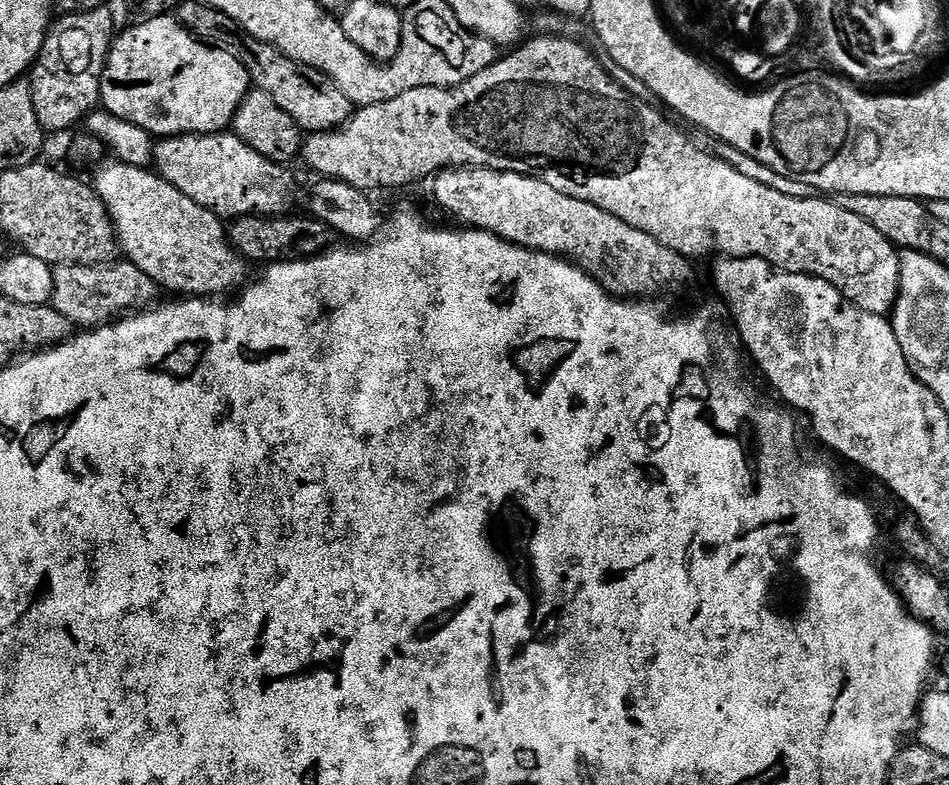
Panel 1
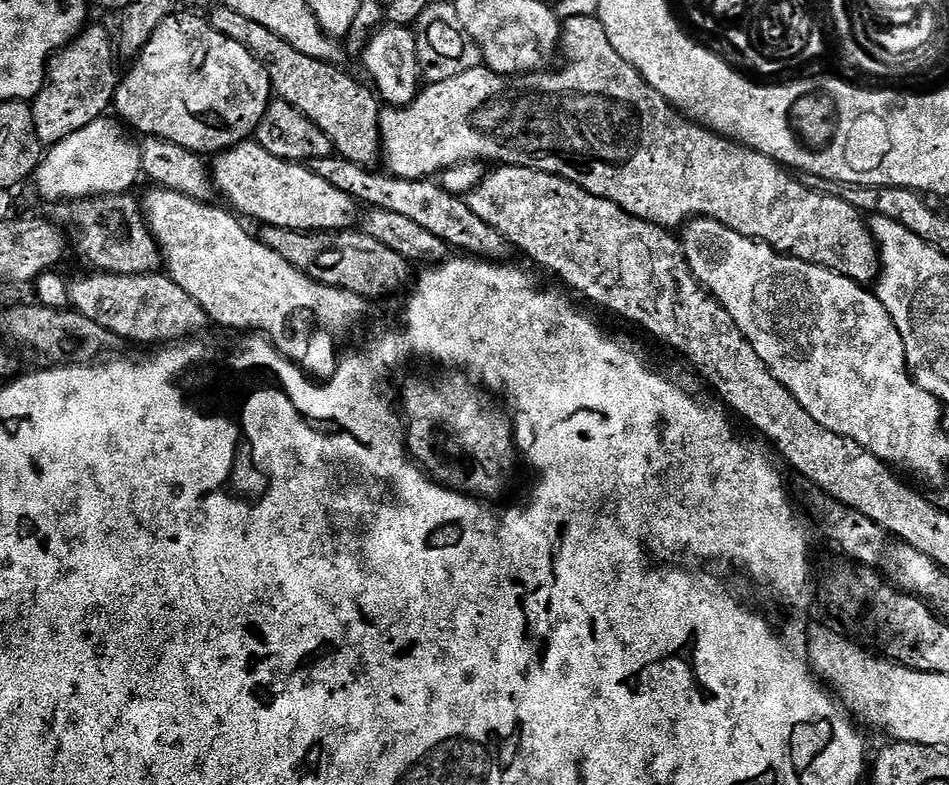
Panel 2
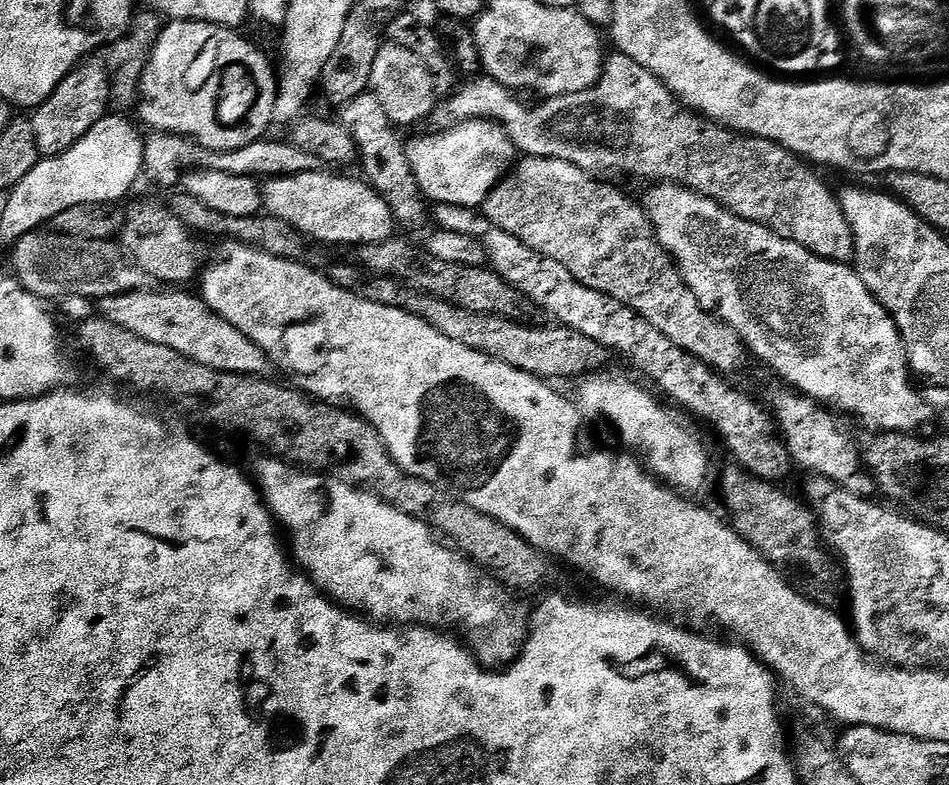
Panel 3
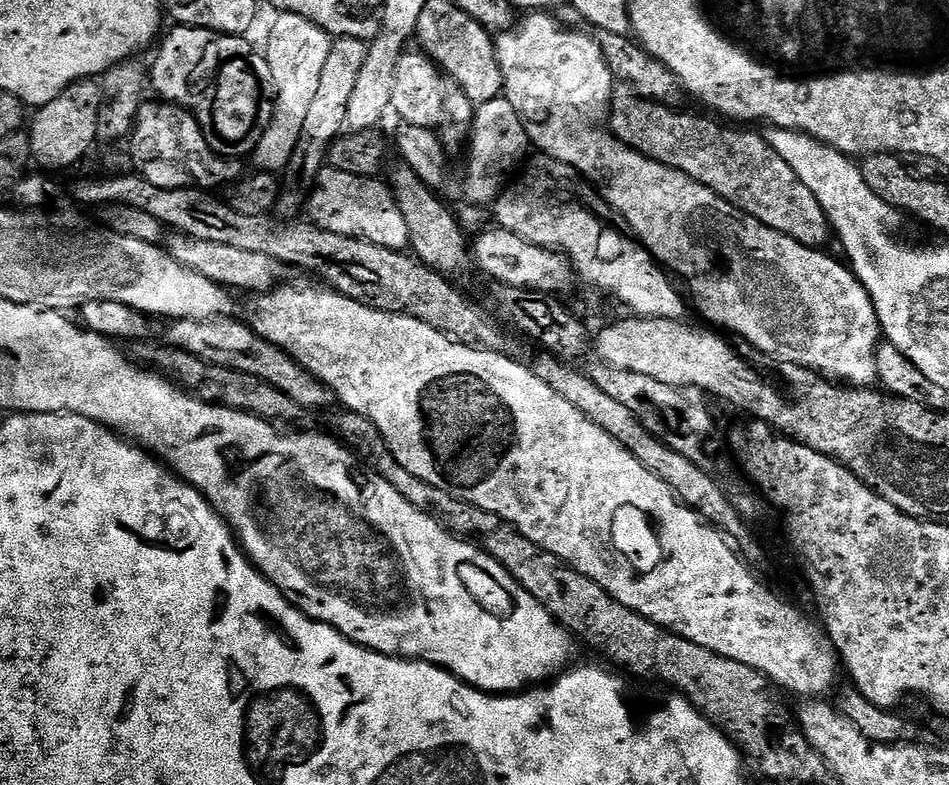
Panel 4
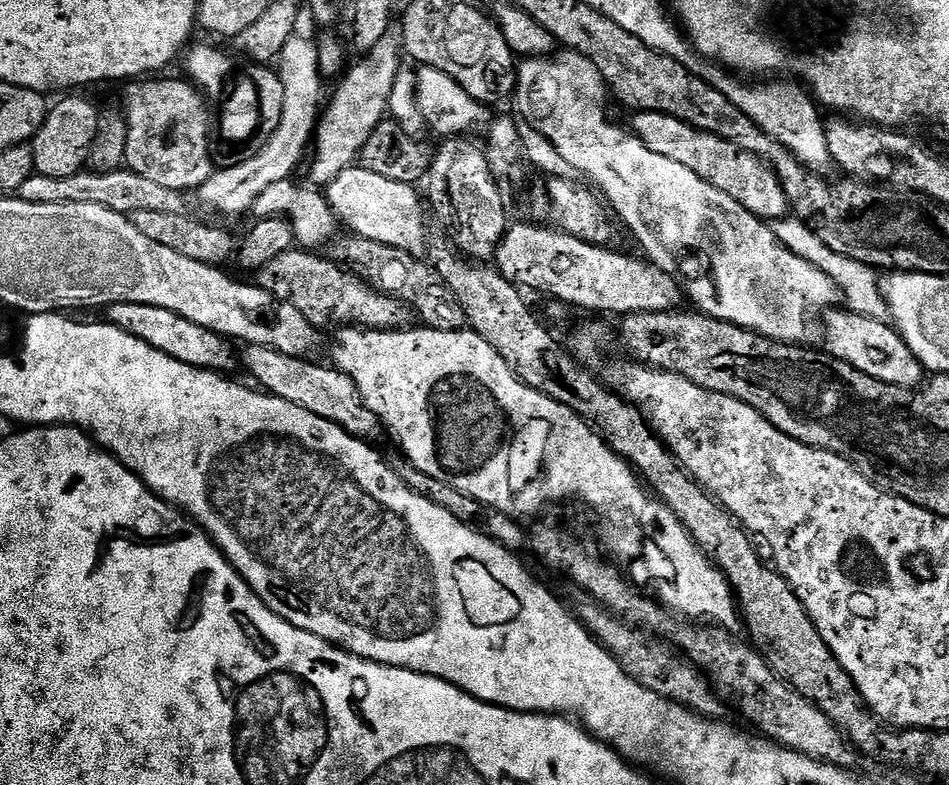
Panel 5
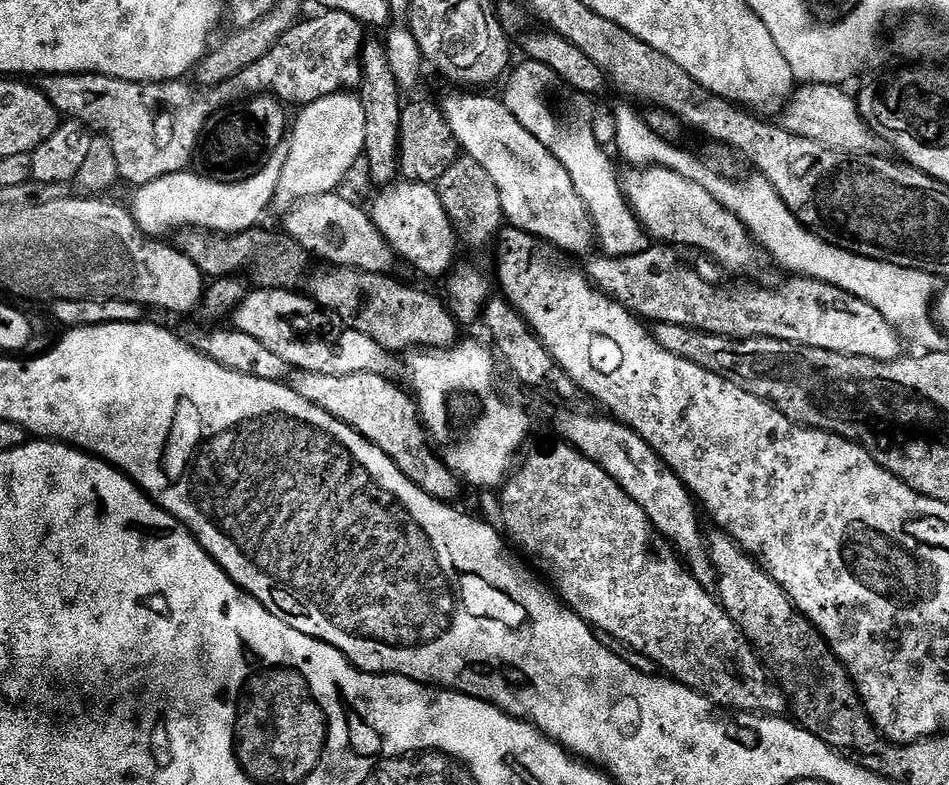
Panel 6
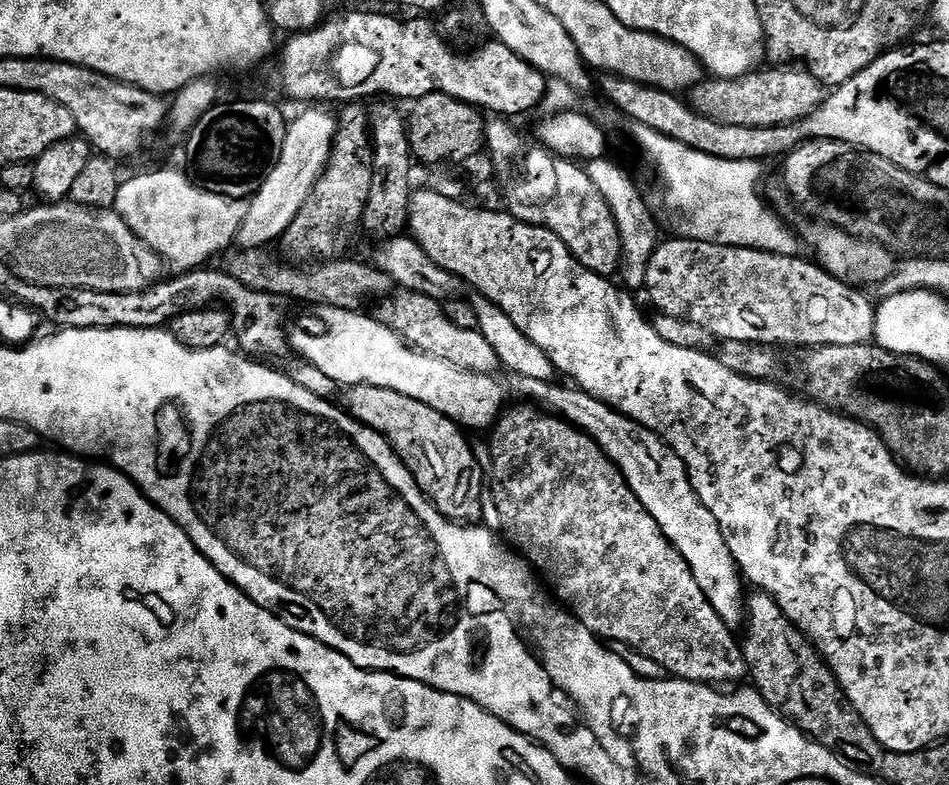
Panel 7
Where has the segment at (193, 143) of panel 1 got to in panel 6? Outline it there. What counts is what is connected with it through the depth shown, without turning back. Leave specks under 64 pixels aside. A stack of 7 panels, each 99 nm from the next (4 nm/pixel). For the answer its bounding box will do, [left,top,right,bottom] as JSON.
[370,182,458,277]

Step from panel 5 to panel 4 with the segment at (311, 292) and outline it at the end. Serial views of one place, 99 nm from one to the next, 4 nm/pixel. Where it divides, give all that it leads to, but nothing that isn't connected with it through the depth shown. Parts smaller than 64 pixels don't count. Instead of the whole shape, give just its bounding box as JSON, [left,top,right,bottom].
[166,234,294,294]

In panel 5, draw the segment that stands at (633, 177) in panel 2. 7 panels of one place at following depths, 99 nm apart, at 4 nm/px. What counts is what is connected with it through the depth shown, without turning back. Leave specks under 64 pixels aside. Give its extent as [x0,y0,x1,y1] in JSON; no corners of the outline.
[631,112,789,222]

